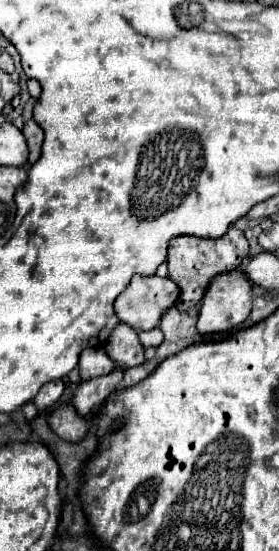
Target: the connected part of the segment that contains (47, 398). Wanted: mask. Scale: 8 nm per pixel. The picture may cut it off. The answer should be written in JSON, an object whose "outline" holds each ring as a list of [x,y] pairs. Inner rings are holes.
{"outline":[[[55,379],[55,381],[45,383],[45,385],[39,389],[39,393],[35,395],[35,399],[33,399],[35,407],[37,407],[39,411],[45,411],[45,409],[53,407],[53,405],[60,400],[64,389],[65,383],[61,381],[61,379]]]}

